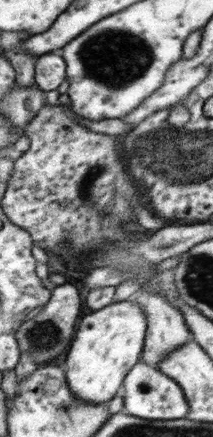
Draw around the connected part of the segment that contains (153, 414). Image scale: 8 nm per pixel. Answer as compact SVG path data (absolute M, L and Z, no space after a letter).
M139 360L123 380L122 410L127 415L145 420L185 419L188 414L188 401L178 383L159 369Z

